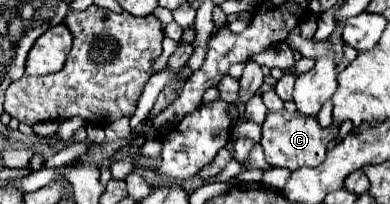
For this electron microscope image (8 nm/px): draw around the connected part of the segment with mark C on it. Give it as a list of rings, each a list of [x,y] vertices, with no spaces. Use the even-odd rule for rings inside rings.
[[[286,110],[280,112],[268,112],[264,124],[262,124],[262,148],[266,154],[266,162],[270,166],[296,170],[302,166],[320,166],[326,156],[328,142],[338,136],[338,128],[332,124],[328,128],[320,128],[316,118],[302,118],[298,112],[288,114]]]

